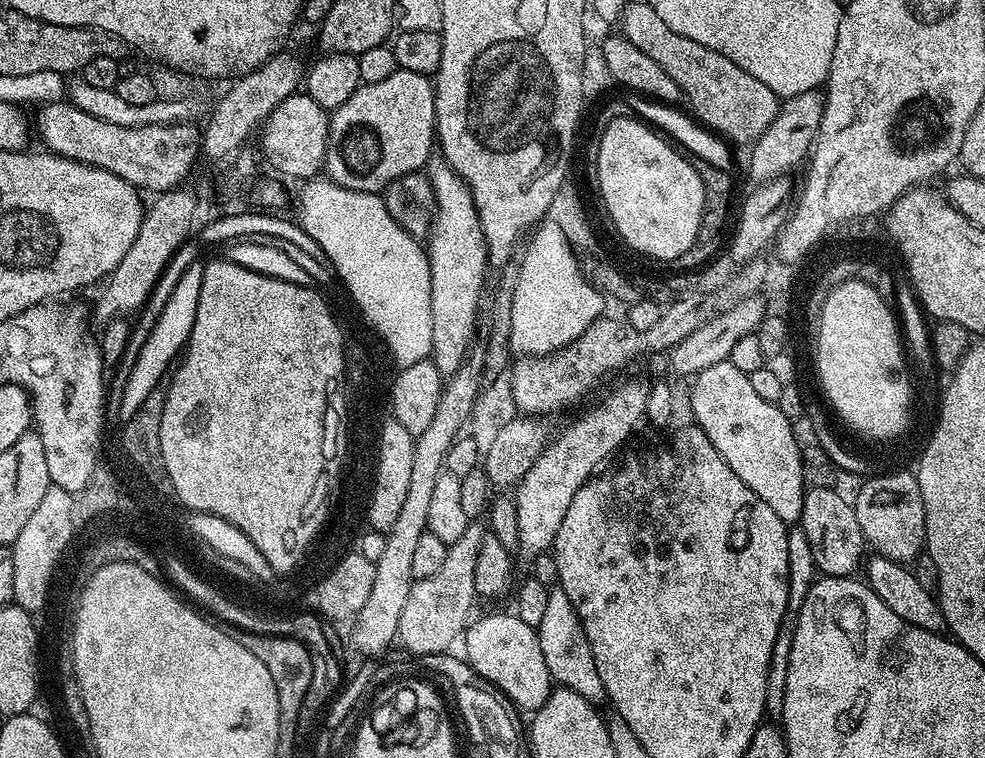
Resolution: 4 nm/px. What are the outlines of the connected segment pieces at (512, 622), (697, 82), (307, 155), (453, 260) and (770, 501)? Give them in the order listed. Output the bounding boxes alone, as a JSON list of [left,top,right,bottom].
[[462,612,554,714],[622,2,782,145],[259,94,329,182],[426,162,490,378],[691,359,806,525]]

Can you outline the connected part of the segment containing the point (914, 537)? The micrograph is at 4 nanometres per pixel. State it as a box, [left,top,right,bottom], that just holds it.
[854,471,925,566]

